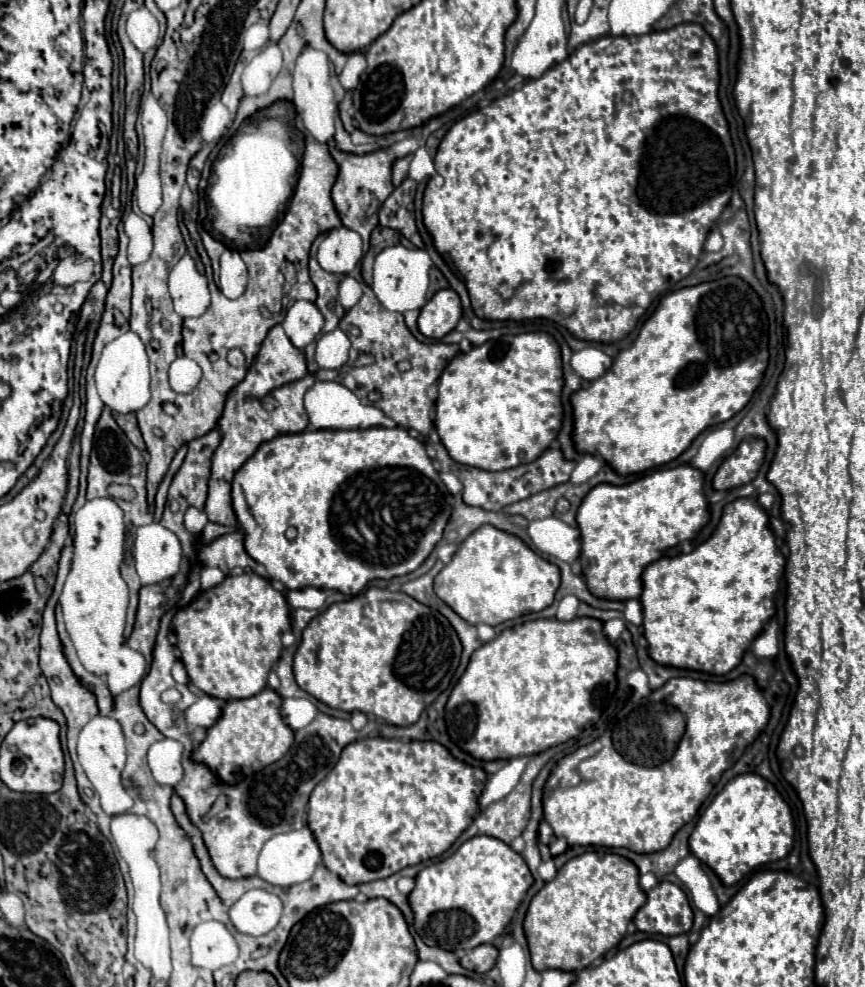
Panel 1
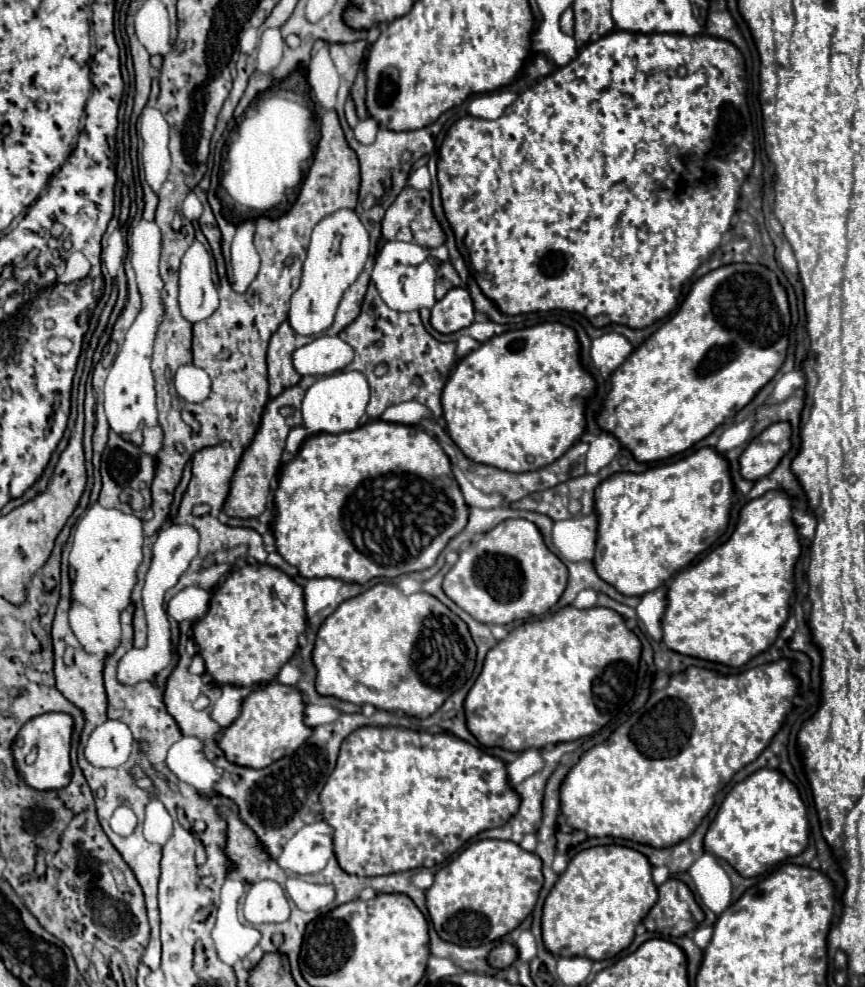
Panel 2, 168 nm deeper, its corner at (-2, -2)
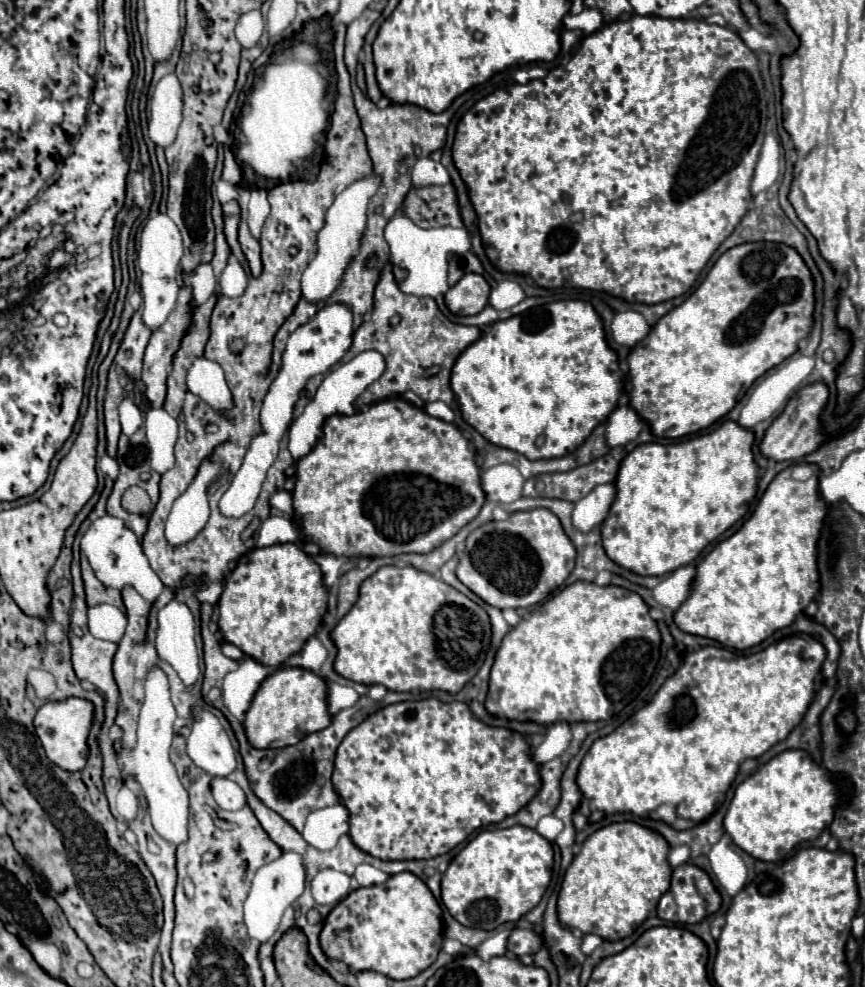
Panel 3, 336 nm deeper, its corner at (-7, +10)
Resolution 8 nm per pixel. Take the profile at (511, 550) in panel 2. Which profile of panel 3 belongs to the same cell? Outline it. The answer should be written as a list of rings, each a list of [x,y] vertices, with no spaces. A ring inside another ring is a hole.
[[[548,509],[516,511],[504,521],[490,521],[474,529],[460,557],[458,579],[486,603],[506,607],[530,607],[546,601],[574,569],[576,549],[562,531],[560,519]]]

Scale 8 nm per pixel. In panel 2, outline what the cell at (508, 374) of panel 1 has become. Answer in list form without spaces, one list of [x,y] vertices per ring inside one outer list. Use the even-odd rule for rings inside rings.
[[[541,323],[541,325],[519,329],[519,331],[505,331],[497,337],[481,343],[481,347],[477,347],[467,357],[463,357],[457,363],[453,375],[449,377],[449,381],[445,383],[445,389],[443,389],[443,397],[441,397],[443,419],[445,419],[445,427],[451,435],[451,439],[465,453],[467,459],[489,465],[489,467],[501,467],[501,471],[537,471],[537,469],[553,463],[555,459],[559,459],[583,435],[583,431],[585,431],[583,407],[585,407],[585,399],[593,393],[593,389],[595,389],[593,377],[579,363],[579,343],[577,343],[575,331],[561,323]]]

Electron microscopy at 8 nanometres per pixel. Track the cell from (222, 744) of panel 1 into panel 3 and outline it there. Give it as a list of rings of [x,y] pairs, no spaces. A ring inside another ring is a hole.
[[[284,667],[270,673],[258,687],[250,709],[246,711],[244,729],[250,745],[258,749],[276,749],[298,743],[302,737],[330,725],[326,679],[302,667]]]

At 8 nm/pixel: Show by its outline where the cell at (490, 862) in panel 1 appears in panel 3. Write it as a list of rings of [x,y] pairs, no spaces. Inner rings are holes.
[[[508,827],[508,829],[494,829],[478,833],[448,865],[442,877],[442,901],[452,913],[466,927],[476,929],[496,929],[502,923],[518,921],[530,909],[534,909],[542,895],[546,893],[554,867],[554,849],[548,839],[544,839],[538,831],[530,827]]]

